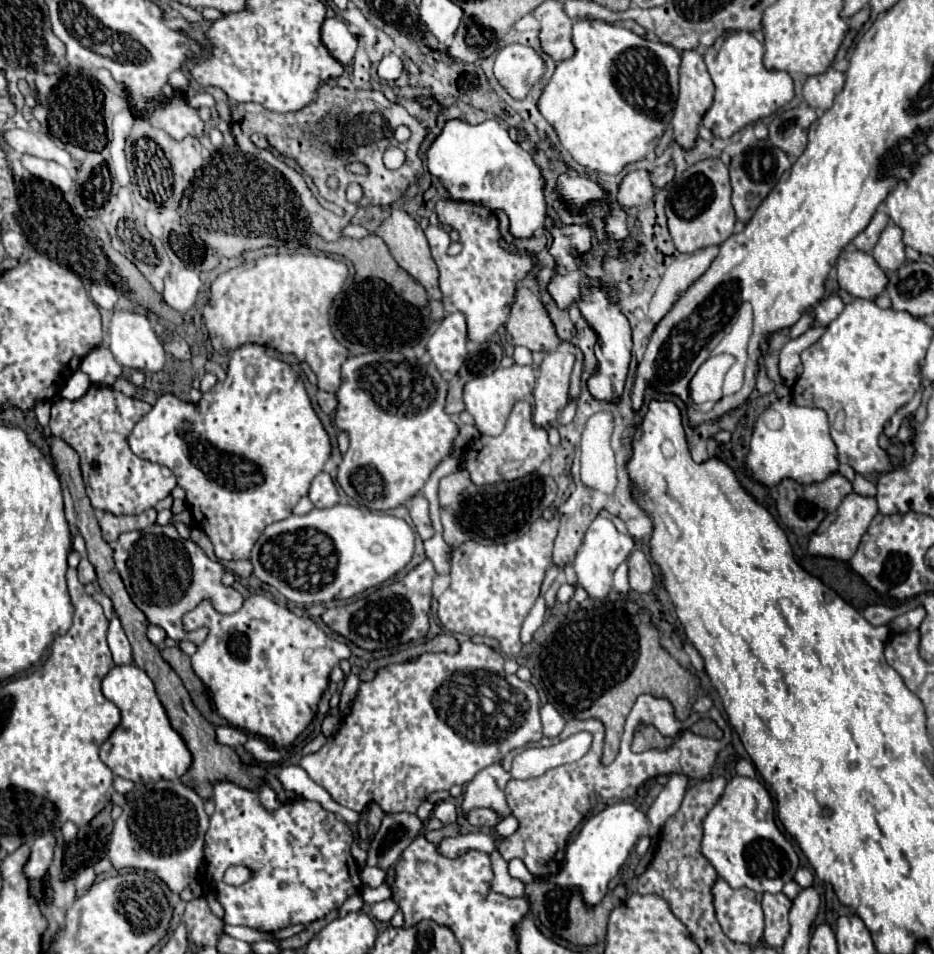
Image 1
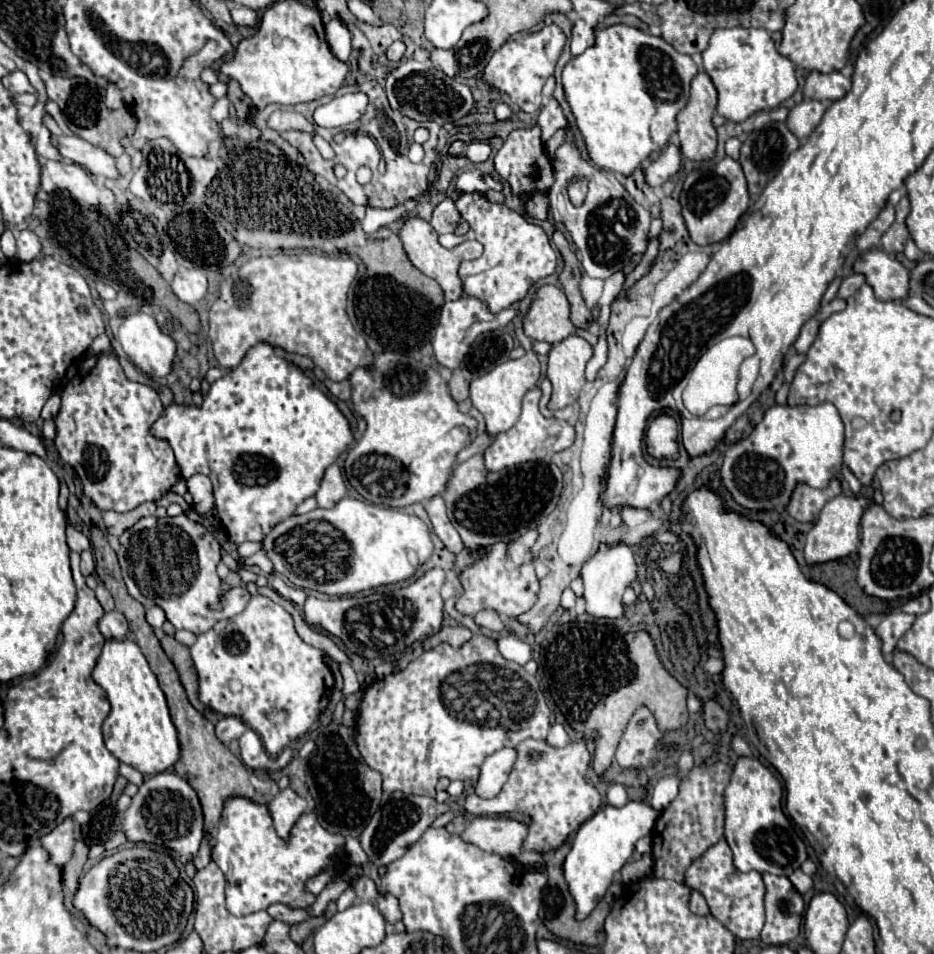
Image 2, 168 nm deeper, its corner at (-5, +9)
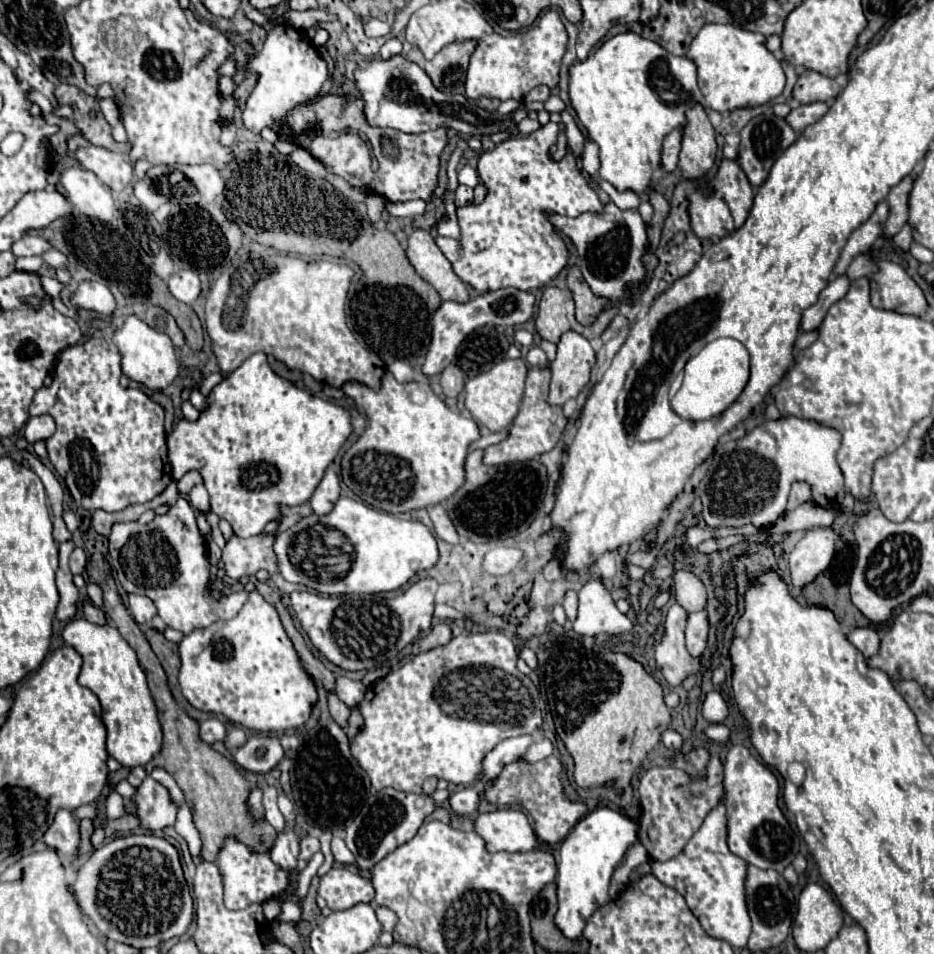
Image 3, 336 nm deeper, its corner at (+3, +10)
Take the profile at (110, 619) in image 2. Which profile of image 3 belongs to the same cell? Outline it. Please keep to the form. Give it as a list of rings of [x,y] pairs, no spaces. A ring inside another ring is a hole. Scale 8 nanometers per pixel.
[[[85,602],[83,604],[83,612],[85,612],[85,618],[89,620],[89,622],[93,622],[93,624],[107,624],[107,618],[105,618],[105,614],[103,614],[103,610],[101,608],[97,608],[97,606],[93,606],[91,602]]]

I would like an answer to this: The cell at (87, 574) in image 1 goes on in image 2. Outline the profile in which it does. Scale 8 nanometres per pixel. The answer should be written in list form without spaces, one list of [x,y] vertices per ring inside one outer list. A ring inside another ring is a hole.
[[[83,551],[83,553],[81,553],[81,571],[83,571],[85,577],[95,572],[95,559],[94,556],[91,555],[91,551]]]

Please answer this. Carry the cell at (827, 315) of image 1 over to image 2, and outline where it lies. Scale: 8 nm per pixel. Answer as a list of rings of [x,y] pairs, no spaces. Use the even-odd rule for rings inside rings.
[[[853,273],[853,275],[849,275],[849,277],[841,283],[839,297],[841,297],[841,299],[849,299],[849,297],[851,297],[863,283],[865,283],[865,275],[861,275],[861,273]]]

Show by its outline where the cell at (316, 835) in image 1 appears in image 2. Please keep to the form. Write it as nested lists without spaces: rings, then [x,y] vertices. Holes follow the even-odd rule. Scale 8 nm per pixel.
[[[235,797],[225,803],[221,823],[215,835],[213,861],[225,873],[227,881],[227,909],[241,917],[255,911],[263,911],[273,903],[283,903],[293,909],[309,907],[315,895],[305,891],[305,881],[327,867],[327,863],[341,855],[343,835],[325,831],[315,813],[305,813],[291,831],[291,839],[283,841],[275,833],[271,815],[265,805],[251,803],[249,799]]]

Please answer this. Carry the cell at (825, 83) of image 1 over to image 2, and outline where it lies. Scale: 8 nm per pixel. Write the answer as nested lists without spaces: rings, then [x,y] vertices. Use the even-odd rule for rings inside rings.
[[[811,71],[807,77],[807,83],[803,87],[803,95],[809,99],[817,99],[817,101],[837,101],[841,99],[847,91],[851,89],[851,81],[847,77],[843,77],[843,73],[833,71],[833,73],[819,73],[819,71]]]

